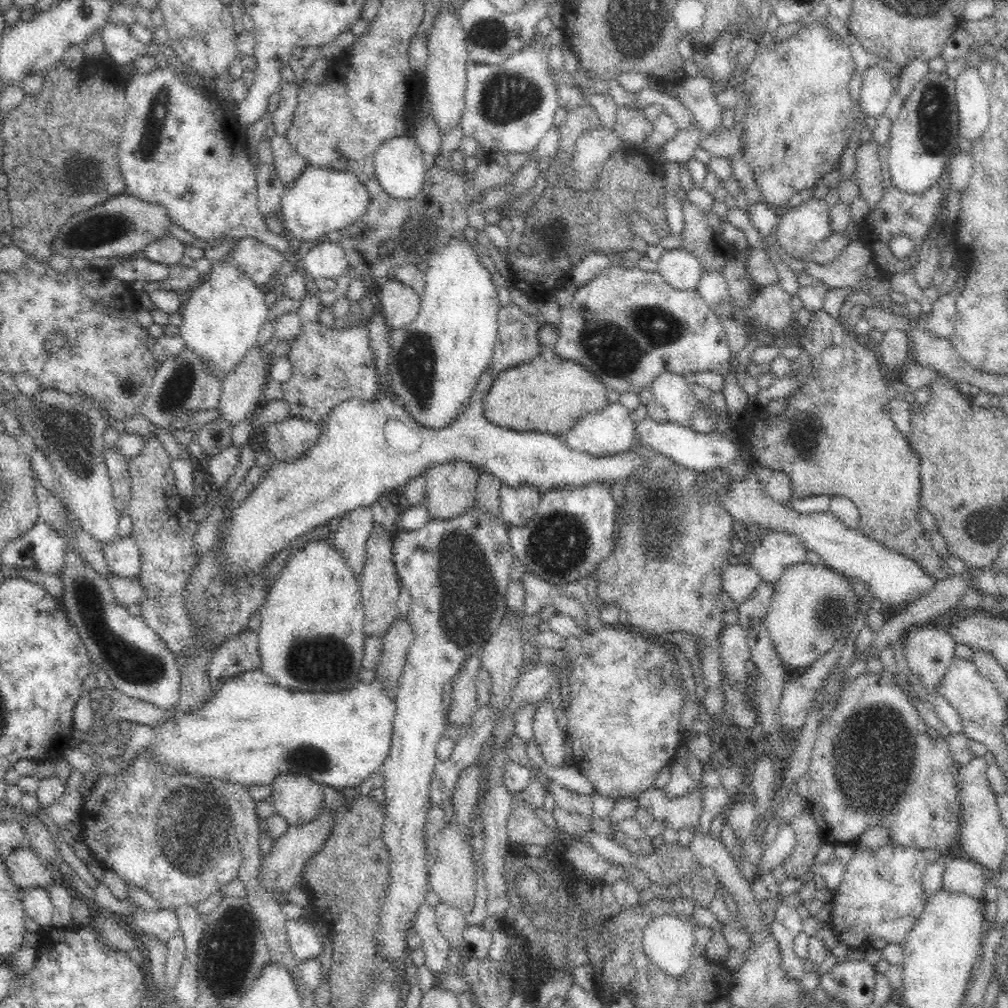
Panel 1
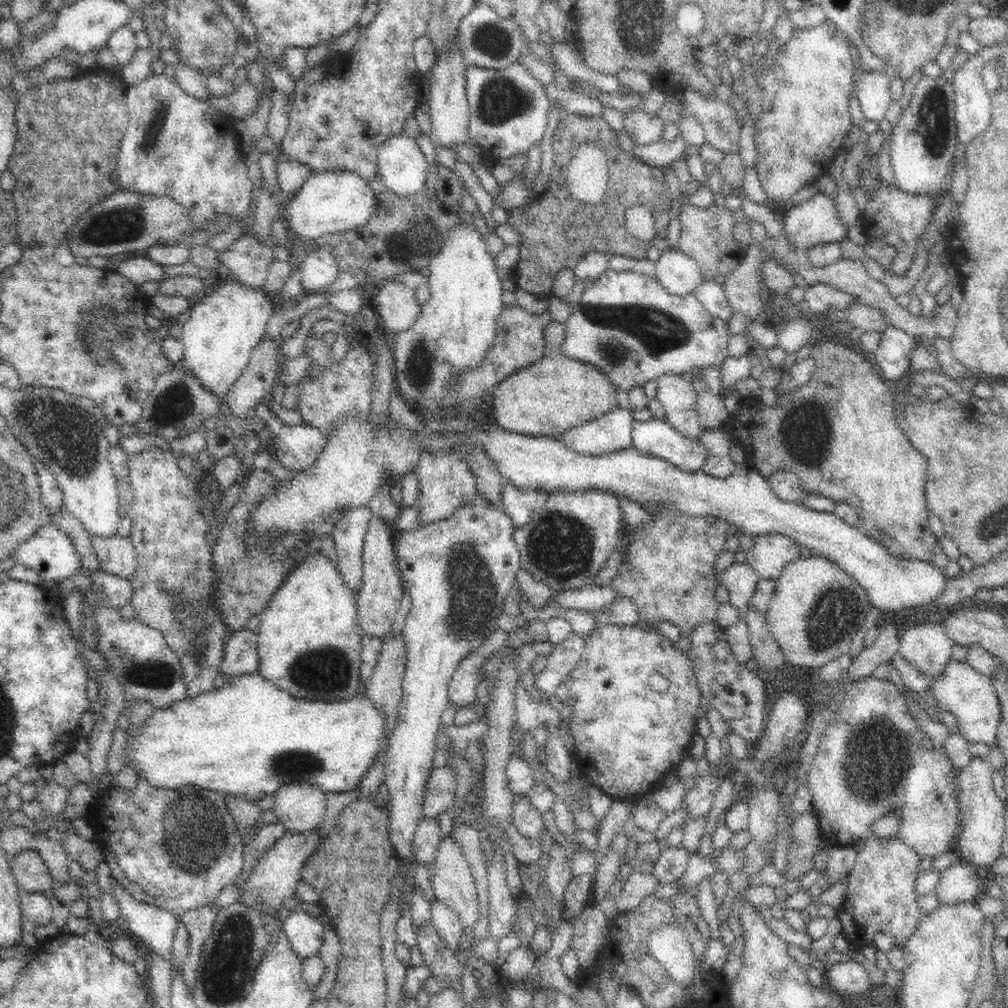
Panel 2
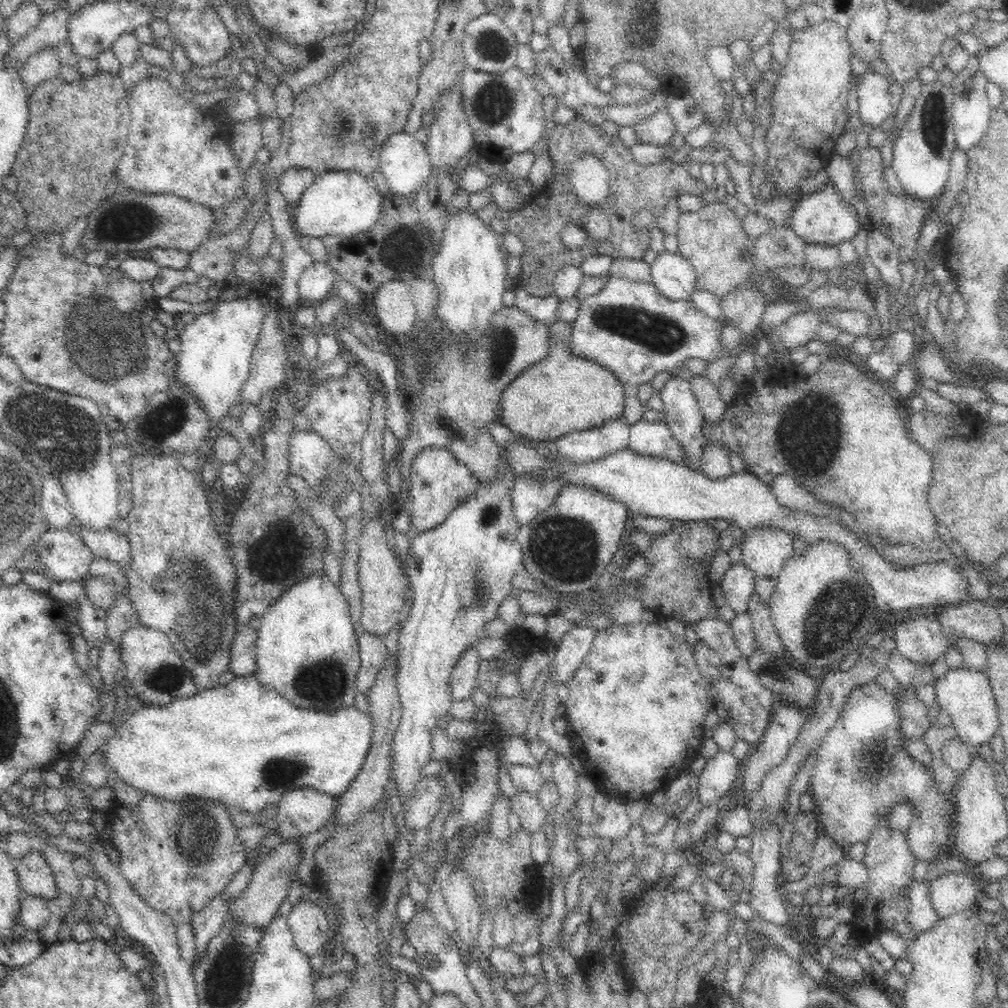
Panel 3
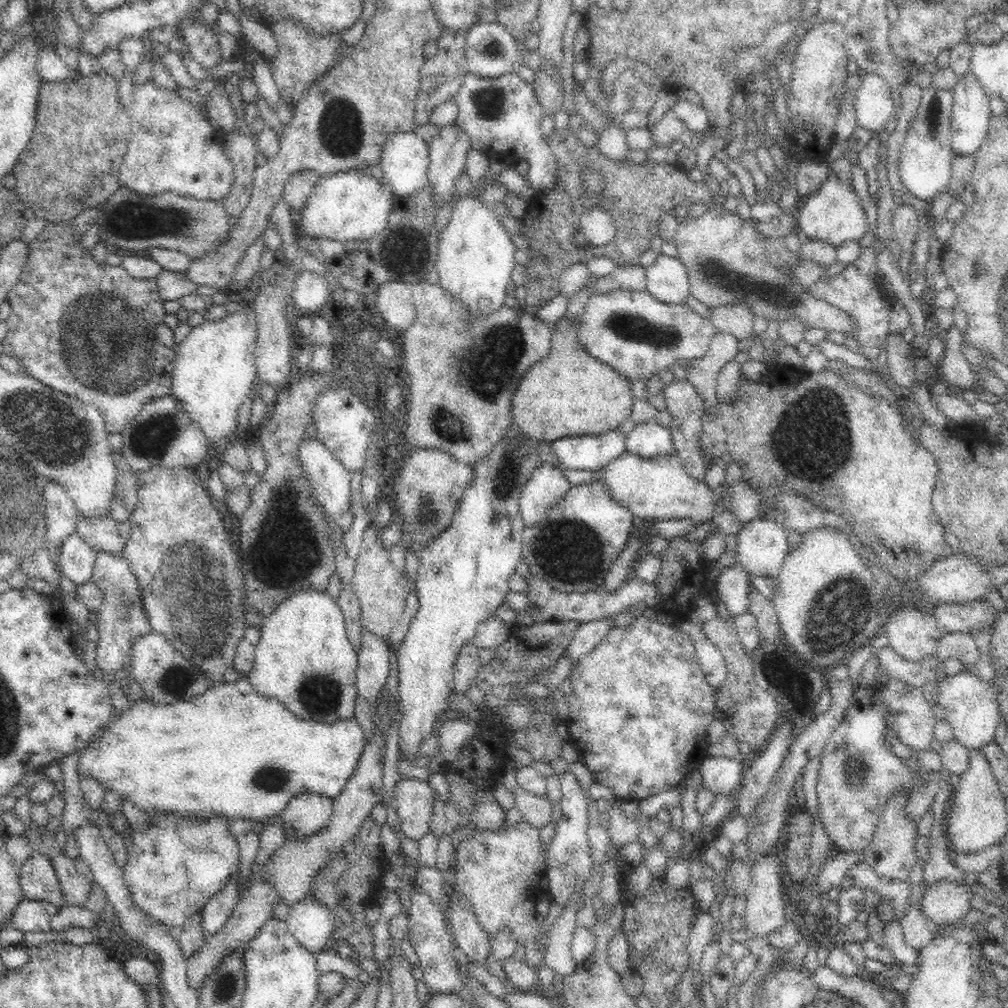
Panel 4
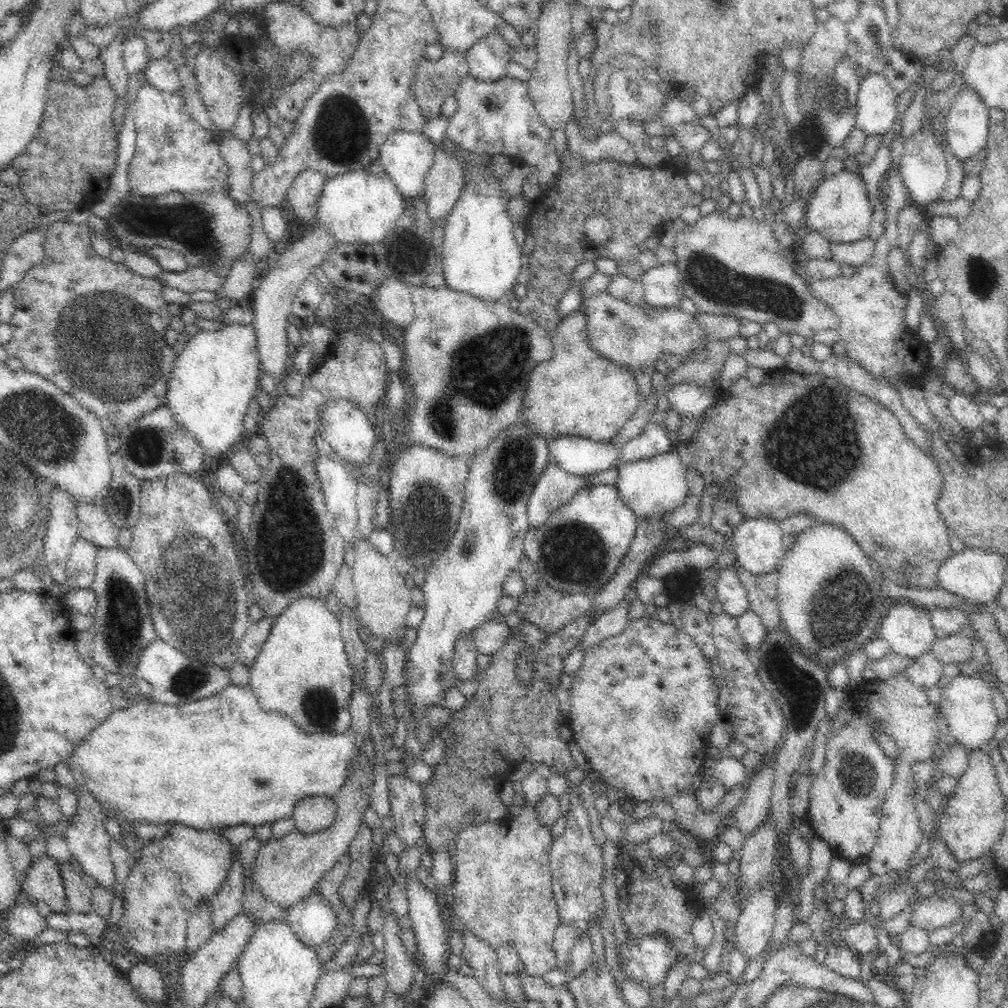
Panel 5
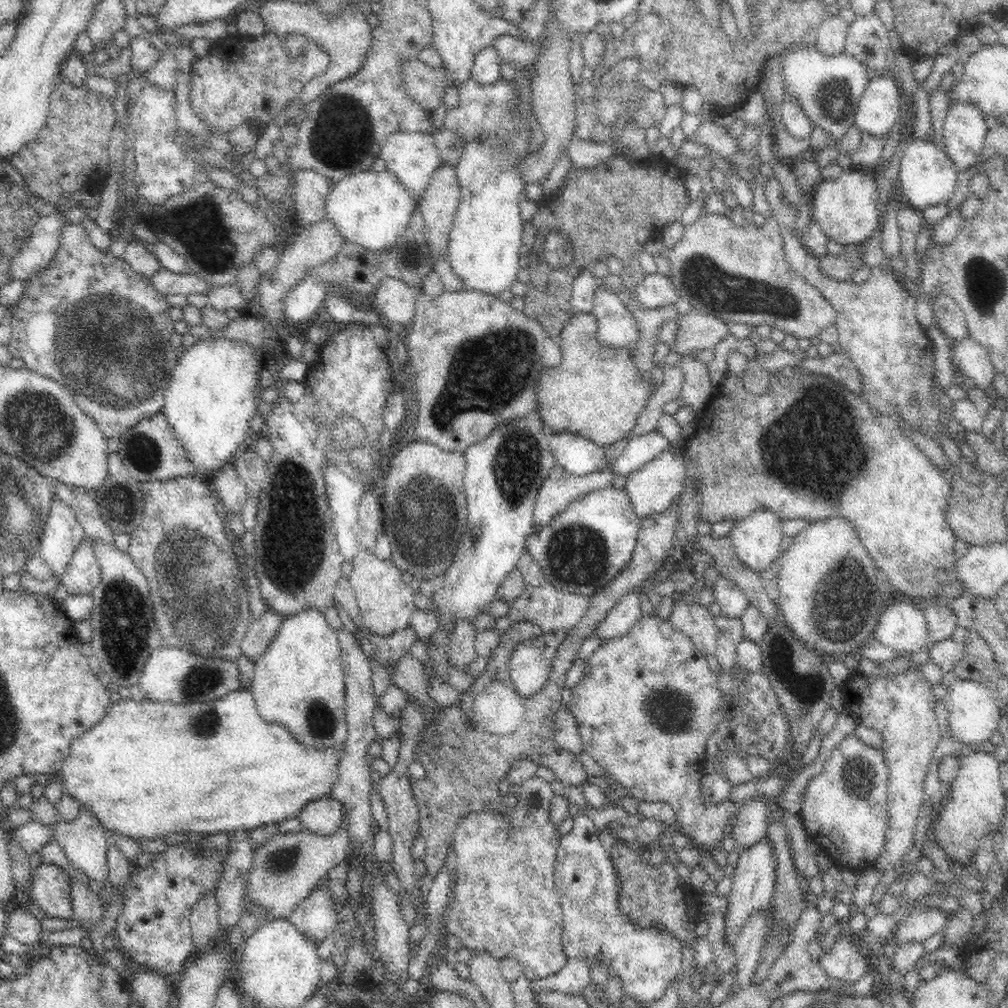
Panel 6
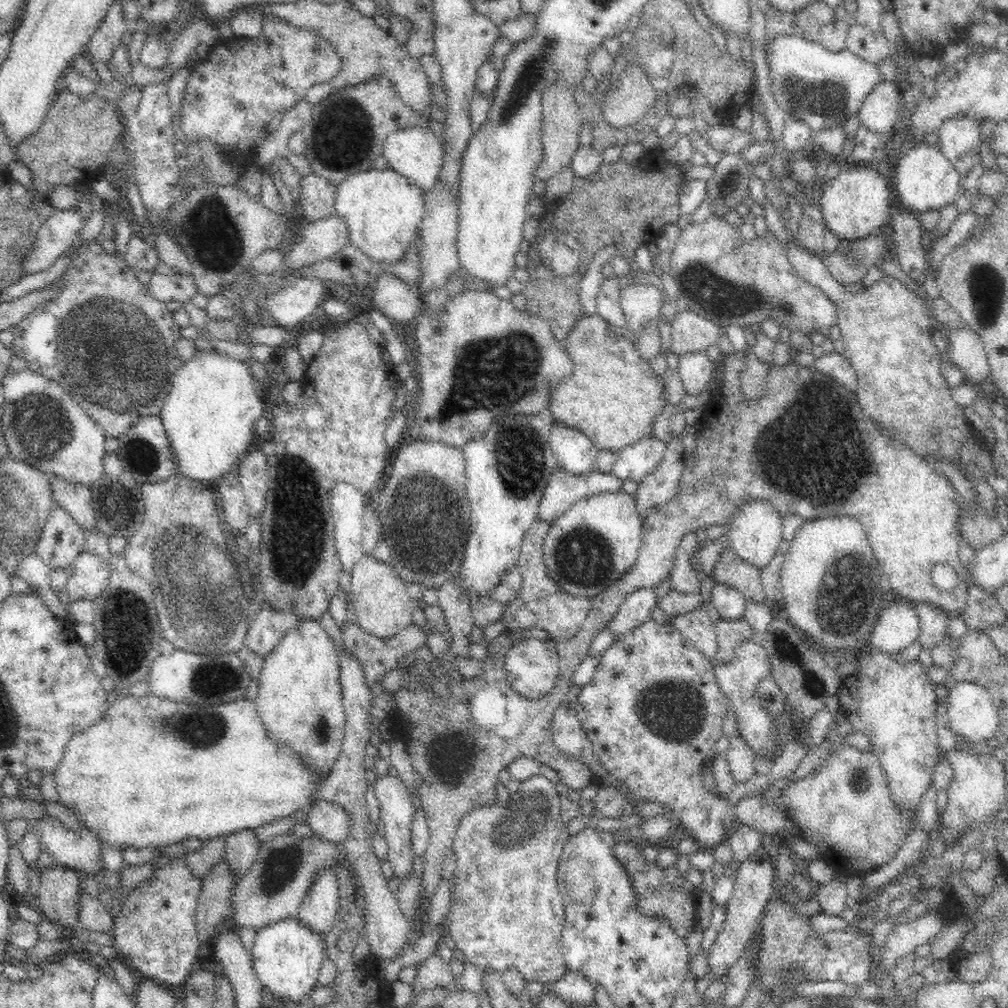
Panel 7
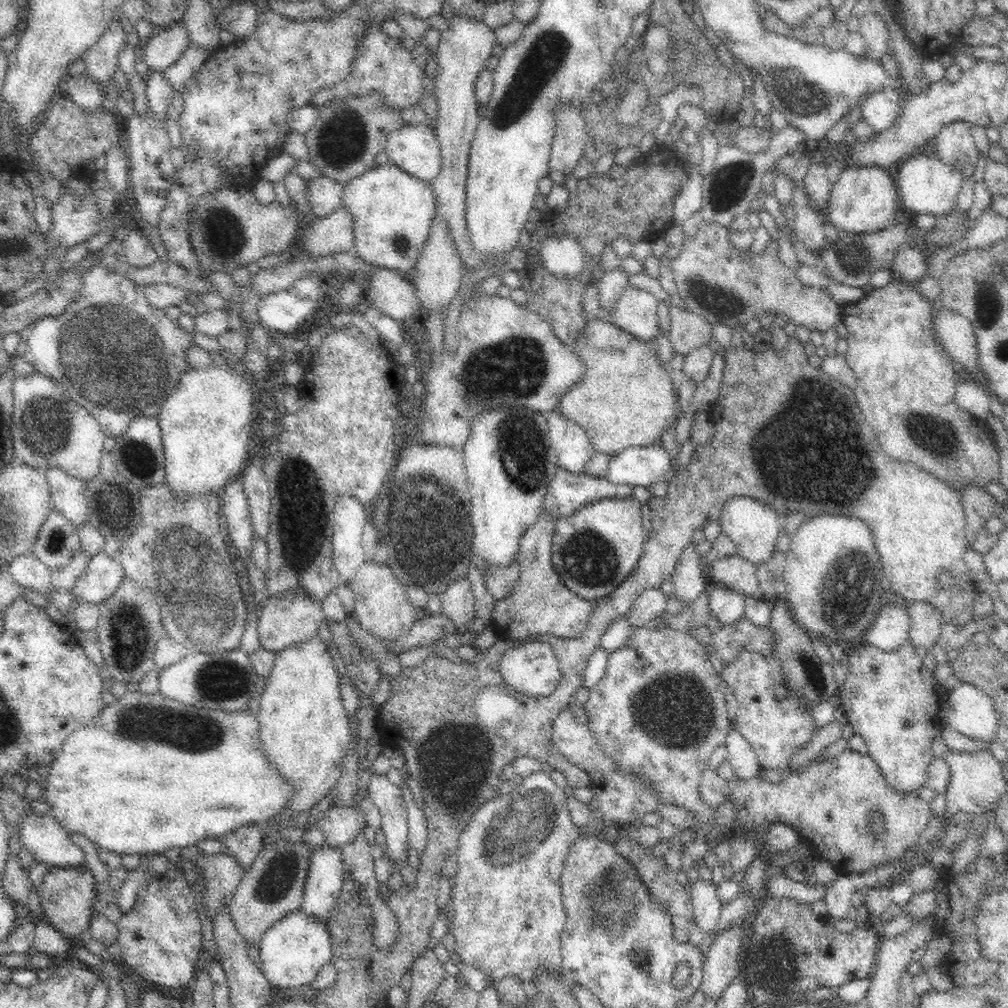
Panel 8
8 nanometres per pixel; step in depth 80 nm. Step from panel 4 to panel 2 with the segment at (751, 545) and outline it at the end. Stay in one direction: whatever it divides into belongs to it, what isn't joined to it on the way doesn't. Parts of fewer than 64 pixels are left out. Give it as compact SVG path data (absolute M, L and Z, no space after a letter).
M784 534L755 535L750 550L744 553L744 562L759 579L777 580L783 568L800 557L798 550L798 543Z

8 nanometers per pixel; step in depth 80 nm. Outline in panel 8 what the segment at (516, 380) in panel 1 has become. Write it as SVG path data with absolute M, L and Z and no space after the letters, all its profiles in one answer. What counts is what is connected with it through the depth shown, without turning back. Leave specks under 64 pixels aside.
M604 319L587 321L584 334L572 346L578 357L584 361L586 376L582 384L570 388L570 392L562 398L558 410L564 417L577 422L587 432L594 447L593 452L612 457L633 446L662 445L664 432L669 428L676 428L681 415L677 386L670 378L670 367L661 364L657 356L657 346L633 338Z

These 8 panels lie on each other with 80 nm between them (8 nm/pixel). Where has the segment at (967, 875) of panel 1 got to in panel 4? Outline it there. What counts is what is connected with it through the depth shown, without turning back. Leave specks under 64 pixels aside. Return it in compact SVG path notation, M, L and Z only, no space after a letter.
M938 882L926 889L920 911L936 926L955 924L966 916L971 898L965 884Z

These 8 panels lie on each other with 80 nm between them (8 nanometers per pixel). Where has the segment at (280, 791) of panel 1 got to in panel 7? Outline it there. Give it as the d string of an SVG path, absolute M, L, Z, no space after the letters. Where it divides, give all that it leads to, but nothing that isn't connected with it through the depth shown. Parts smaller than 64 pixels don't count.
M317 802L308 814L308 827L320 836L321 841L344 844L352 832L352 819L338 804Z

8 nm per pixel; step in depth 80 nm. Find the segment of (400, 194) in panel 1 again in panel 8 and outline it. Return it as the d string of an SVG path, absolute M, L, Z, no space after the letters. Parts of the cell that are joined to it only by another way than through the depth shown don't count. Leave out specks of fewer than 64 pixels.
M430 124L404 125L392 131L385 152L389 162L424 182L432 183L441 167L441 149Z

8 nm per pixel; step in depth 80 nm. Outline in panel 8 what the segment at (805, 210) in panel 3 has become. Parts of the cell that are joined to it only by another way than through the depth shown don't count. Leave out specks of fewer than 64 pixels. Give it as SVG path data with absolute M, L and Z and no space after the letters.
M880 166L844 169L832 188L825 218L841 233L872 233L898 224L902 207L889 169Z

